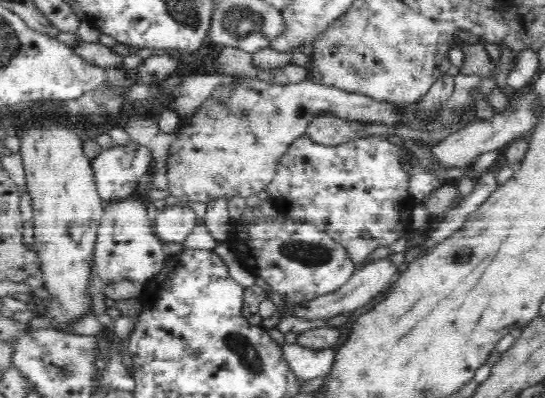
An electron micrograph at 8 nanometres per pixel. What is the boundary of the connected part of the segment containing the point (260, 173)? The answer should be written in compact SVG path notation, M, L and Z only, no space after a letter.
M243 77L241 83L231 89L233 93L229 95L229 99L207 99L203 102L201 107L198 107L190 116L185 120L185 125L182 125L177 129L177 136L175 141L171 144L169 152L169 157L167 157L167 173L166 176L169 177L169 187L170 195L173 197L178 197L182 204L186 205L186 202L193 201L193 203L211 203L213 199L219 199L219 197L224 197L225 199L233 199L233 197L251 197L251 195L261 194L267 186L270 185L271 179L275 177L277 173L279 159L282 158L282 155L286 153L287 149L291 143L297 141L298 138L301 138L307 131L307 127L311 122L314 121L314 118L317 118L321 114L333 114L341 119L347 119L352 122L362 122L362 123L385 123L389 127L401 127L401 126L410 126L414 127L413 129L420 129L422 126L426 126L428 123L435 119L437 112L434 116L427 118L415 118L412 119L413 108L410 110L396 109L396 106L393 105L382 105L380 102L376 102L373 98L368 98L366 95L361 95L360 93L349 93L348 91L343 91L335 87L324 86L321 83L315 83L311 79L305 79L301 83L289 83L285 85L279 84L270 84L263 82L257 78Z

